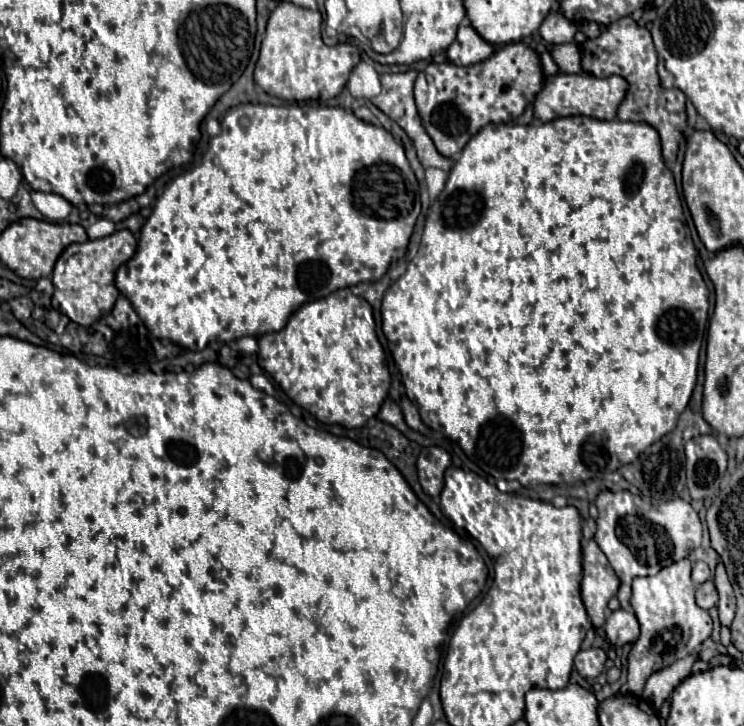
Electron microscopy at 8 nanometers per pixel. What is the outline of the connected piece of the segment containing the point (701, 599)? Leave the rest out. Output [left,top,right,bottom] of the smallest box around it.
[696,581,718,609]

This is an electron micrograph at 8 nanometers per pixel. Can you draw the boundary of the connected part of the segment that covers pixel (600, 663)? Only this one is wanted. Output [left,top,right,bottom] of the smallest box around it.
[574,649,606,679]

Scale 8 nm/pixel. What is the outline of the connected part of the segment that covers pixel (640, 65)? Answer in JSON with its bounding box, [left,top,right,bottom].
[582,17,686,163]

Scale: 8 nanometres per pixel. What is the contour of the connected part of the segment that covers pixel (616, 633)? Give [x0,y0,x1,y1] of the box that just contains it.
[604,611,640,647]

